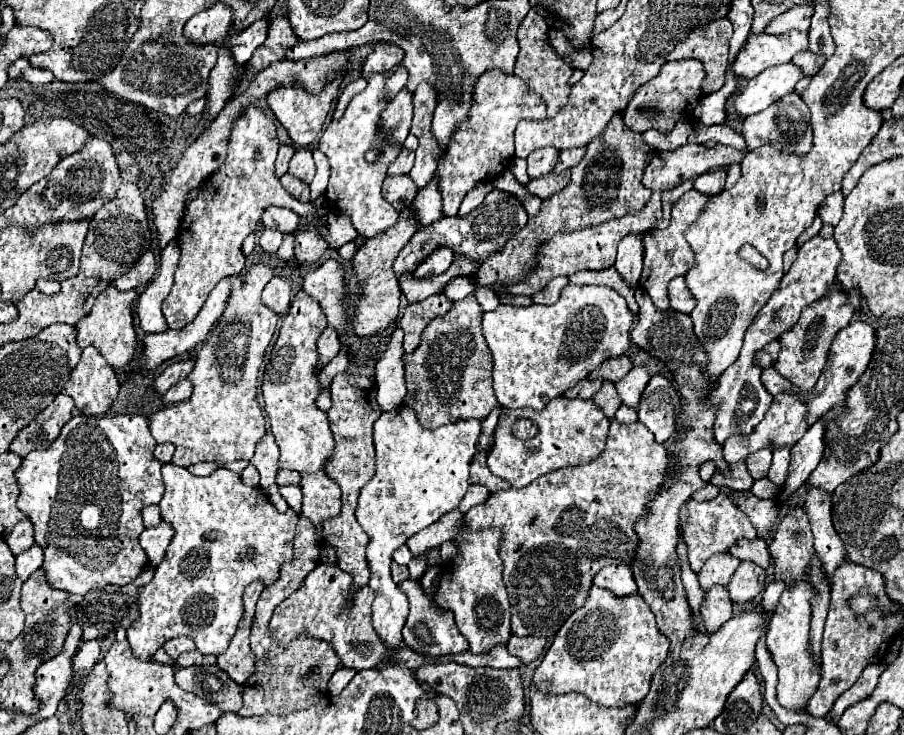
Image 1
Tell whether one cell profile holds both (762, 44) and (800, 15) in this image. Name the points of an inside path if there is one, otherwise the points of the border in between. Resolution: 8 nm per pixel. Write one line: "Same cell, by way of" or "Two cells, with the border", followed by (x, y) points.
Two cells, with the border (764, 32), (779, 35), (782, 33), (787, 33), (788, 31), (793, 31), (794, 29), (797, 29), (798, 31), (808, 31)

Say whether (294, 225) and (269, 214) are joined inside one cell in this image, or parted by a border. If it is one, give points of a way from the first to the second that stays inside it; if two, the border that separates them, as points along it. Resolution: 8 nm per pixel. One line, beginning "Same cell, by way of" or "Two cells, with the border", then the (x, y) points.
Same cell, by way of (276, 214)

